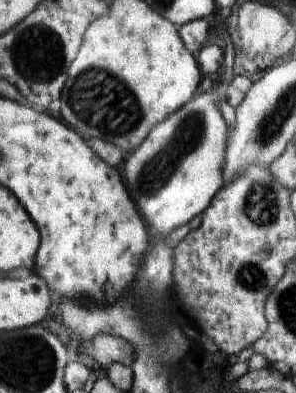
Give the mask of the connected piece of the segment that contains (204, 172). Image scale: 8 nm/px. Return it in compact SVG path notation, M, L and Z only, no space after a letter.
M227 53L227 59L224 59L223 65L227 65L227 67L223 66L224 69L224 77L223 81L219 83L209 82L206 85L205 92L198 97L192 97L185 105L182 105L175 113L169 115L168 118L165 118L161 123L158 123L156 126L153 126L153 131L147 135L147 139L141 143L141 147L137 147L132 153L127 154L129 157L129 161L125 161L125 165L123 165L123 171L125 171L125 185L129 194L129 197L133 199L135 202L136 208L140 213L143 220L147 221L157 233L165 237L167 236L173 229L177 229L177 227L189 223L193 217L195 217L198 213L203 213L203 210L211 203L214 195L219 193L219 190L225 185L224 181L224 165L225 165L225 154L226 154L226 145L228 142L228 131L229 129L225 125L225 120L223 120L223 115L219 110L219 103L221 101L226 101L226 91L228 90L229 84L232 82L231 77L233 74L233 63L231 63L233 59L229 59L229 53Z

